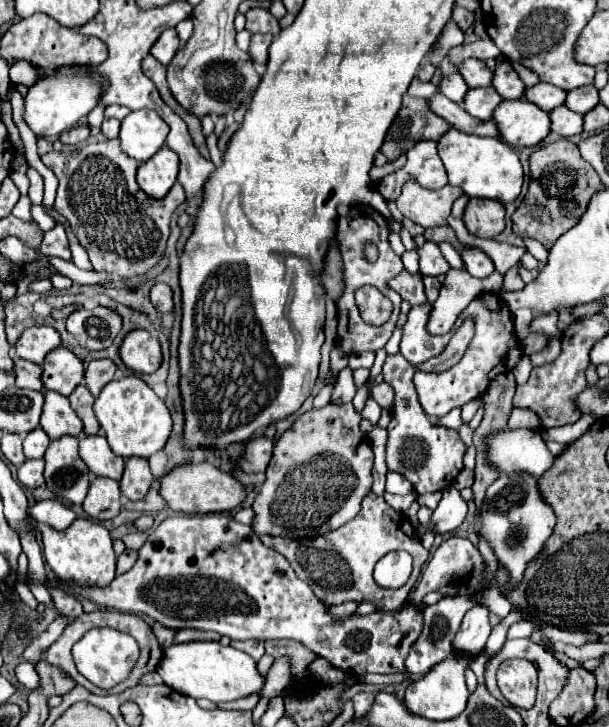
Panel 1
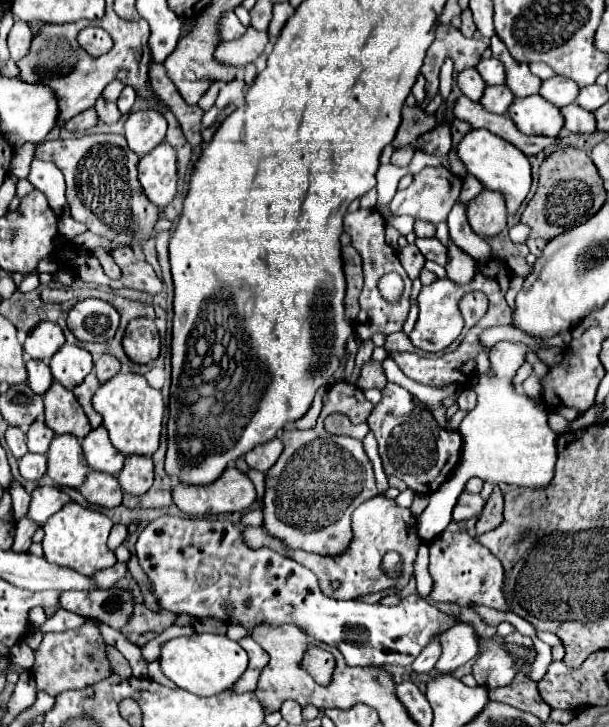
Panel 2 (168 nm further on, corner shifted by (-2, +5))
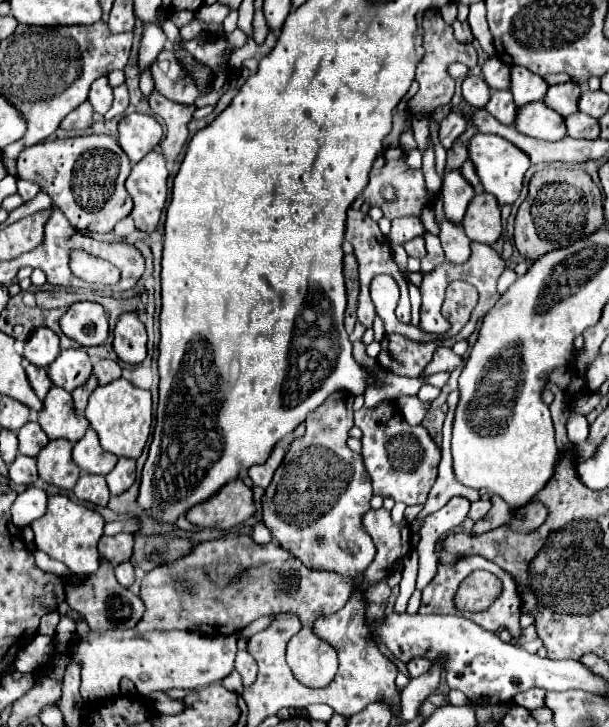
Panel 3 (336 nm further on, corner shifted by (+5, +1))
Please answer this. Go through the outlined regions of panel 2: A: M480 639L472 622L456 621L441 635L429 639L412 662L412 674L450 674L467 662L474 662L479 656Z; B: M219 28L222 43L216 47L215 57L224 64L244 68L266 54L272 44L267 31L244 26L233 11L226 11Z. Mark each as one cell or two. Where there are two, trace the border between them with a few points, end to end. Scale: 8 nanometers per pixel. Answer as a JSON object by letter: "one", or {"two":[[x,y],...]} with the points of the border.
{"A":{"two":[[440,635],[441,653],[434,666],[435,671]]},"B":{"two":[[247,27],[245,32],[236,38],[222,41]]}}

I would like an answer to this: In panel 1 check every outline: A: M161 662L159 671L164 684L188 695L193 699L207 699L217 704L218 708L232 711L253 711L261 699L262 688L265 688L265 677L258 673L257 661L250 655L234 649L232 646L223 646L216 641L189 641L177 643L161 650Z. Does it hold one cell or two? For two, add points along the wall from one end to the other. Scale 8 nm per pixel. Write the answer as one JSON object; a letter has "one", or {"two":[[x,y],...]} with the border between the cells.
{"A":{"two":[[260,691],[252,692],[237,699],[225,700],[217,704]]}}

